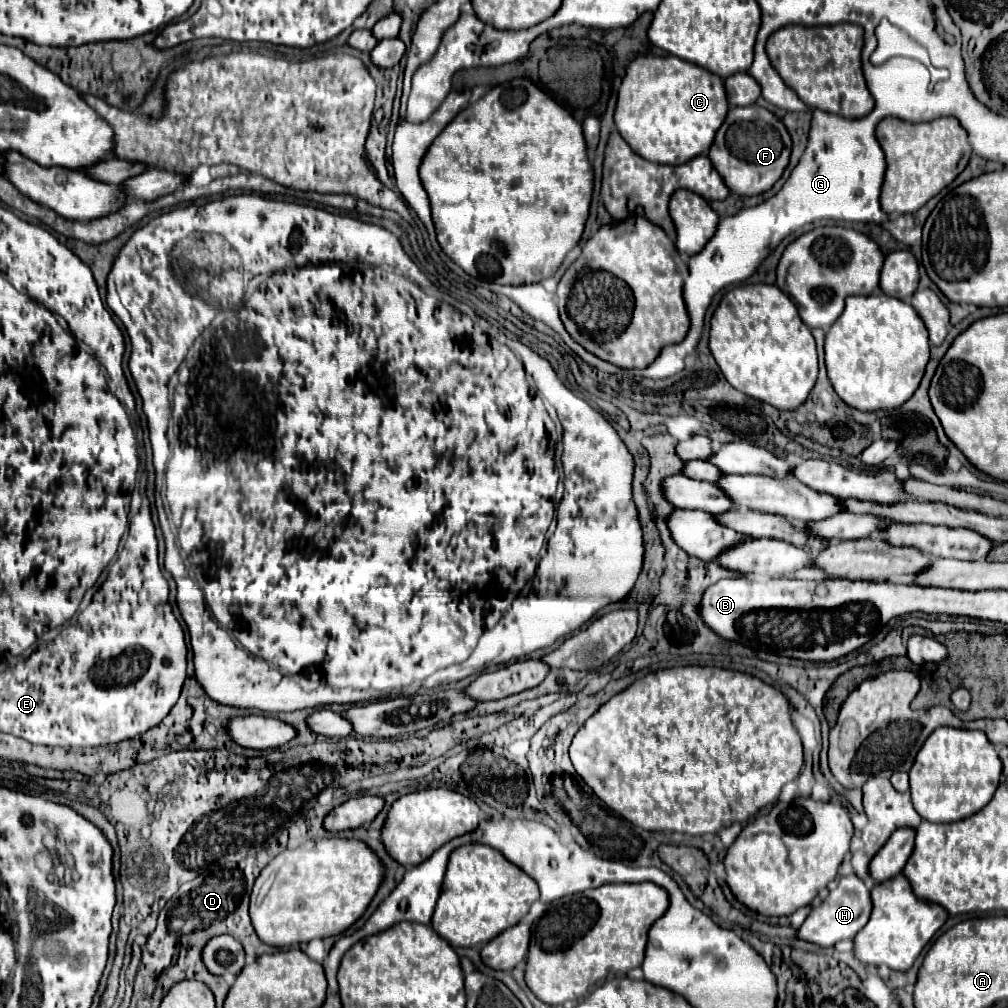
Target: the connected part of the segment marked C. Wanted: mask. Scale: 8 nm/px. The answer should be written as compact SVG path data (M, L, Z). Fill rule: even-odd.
M673 55L638 56L626 70L626 78L622 80L614 122L622 138L640 154L658 164L684 164L700 154L708 152L712 146L712 138L716 130L722 126L728 114L728 100L724 90L724 80L692 62Z

